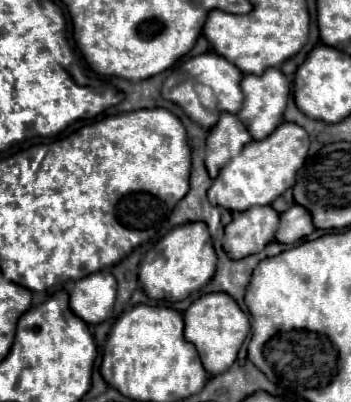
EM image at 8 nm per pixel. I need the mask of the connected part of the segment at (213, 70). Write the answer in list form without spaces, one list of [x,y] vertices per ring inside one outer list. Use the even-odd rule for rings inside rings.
[[[205,52],[205,54],[193,56],[189,60],[181,62],[167,76],[161,94],[165,100],[179,104],[193,122],[197,122],[199,126],[209,130],[211,126],[217,124],[219,112],[225,110],[225,112],[237,114],[241,110],[241,104],[243,104],[243,94],[239,88],[241,78],[243,78],[243,74],[241,74],[241,70],[237,70],[237,66],[233,66],[231,62],[225,62],[225,58],[221,58],[219,54]],[[214,101],[217,103],[213,103]]]

